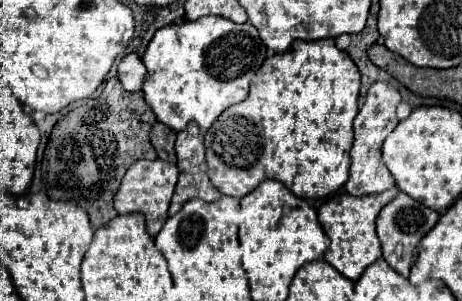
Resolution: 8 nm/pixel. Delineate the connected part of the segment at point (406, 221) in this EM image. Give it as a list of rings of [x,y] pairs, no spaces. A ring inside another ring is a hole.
[[[400,193],[394,201],[390,201],[378,215],[376,219],[376,231],[378,231],[378,239],[382,243],[382,251],[384,251],[384,259],[386,263],[398,271],[400,275],[408,277],[410,273],[410,265],[412,265],[412,257],[414,257],[414,249],[420,243],[420,239],[436,225],[438,221],[438,213],[424,207],[422,203],[414,201],[412,197],[408,197],[406,193]]]

